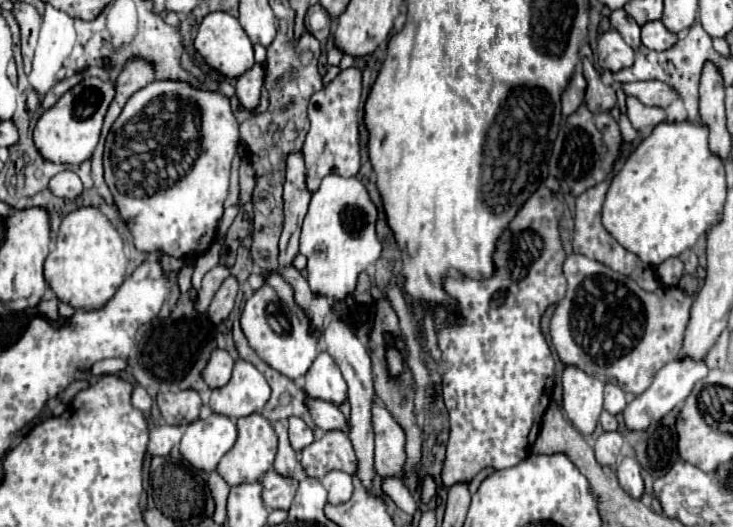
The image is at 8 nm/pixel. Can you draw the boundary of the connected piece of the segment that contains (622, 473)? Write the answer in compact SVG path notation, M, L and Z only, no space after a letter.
M625 457L619 467L617 467L617 477L619 477L619 485L623 487L623 491L629 497L641 499L645 493L645 485L643 485L643 477L639 473L639 463L635 457Z

